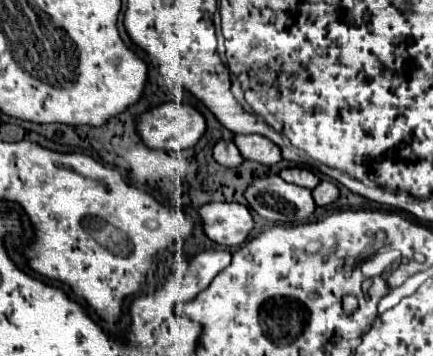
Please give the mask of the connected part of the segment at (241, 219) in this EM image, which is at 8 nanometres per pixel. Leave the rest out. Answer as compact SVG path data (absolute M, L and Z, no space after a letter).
M211 202L199 208L205 234L221 246L241 246L255 222L251 210L239 202Z

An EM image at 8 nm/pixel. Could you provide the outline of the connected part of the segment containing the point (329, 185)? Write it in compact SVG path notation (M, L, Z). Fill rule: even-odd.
M321 182L315 190L313 190L313 198L317 206L325 206L331 204L339 198L339 188L333 182Z

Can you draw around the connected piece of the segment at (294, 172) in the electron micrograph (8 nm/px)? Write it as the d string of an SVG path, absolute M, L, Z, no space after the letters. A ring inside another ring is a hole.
M285 168L279 172L279 176L289 184L297 184L309 190L313 190L321 182L309 168Z

